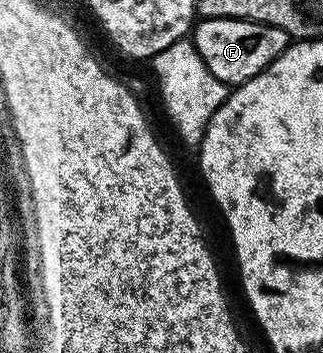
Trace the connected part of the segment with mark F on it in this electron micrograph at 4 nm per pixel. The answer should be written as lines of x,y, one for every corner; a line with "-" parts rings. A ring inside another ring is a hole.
204,18
196,21
191,32
191,39
199,58
223,82
226,86
236,86
255,78
283,50
289,47
291,38
283,30
275,26
260,24
258,20
232,20
231,18
215,18
207,20

